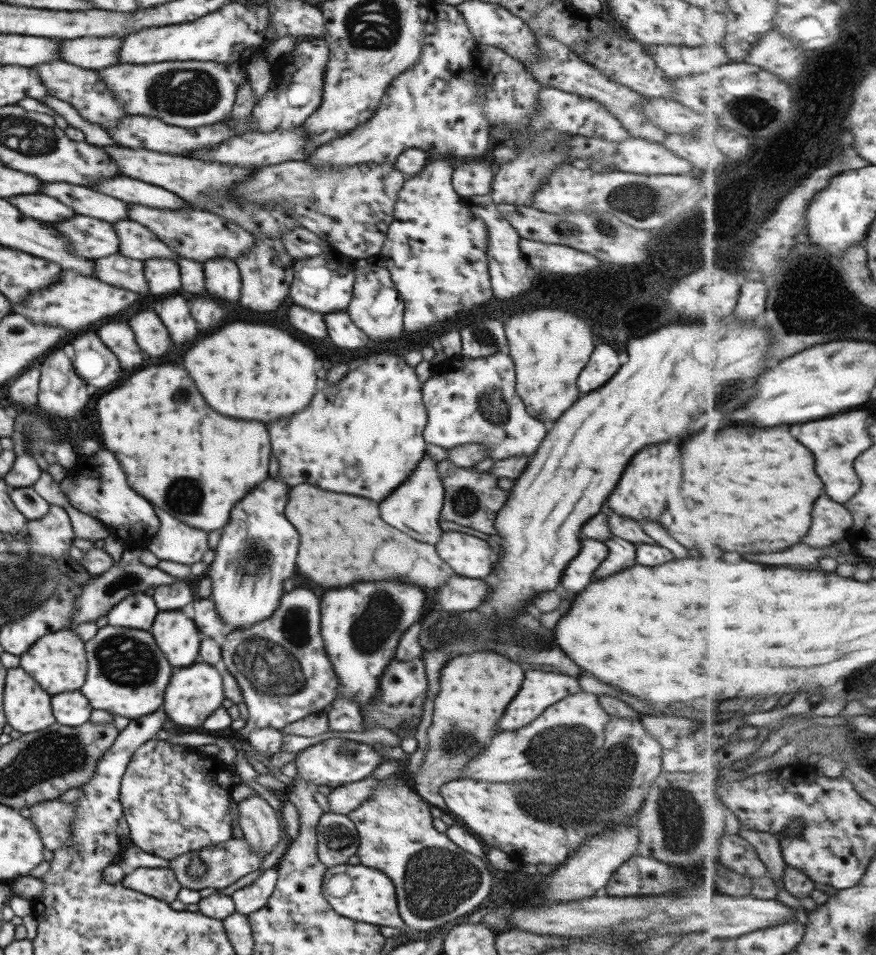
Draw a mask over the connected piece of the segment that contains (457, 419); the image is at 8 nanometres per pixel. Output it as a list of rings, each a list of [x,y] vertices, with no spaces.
[[[494,352],[492,355],[467,359],[452,357],[433,369],[432,375],[422,382],[422,403],[427,415],[422,437],[426,444],[441,448],[453,448],[461,444],[484,444],[489,453],[487,457],[501,460],[511,456],[531,456],[539,442],[546,435],[549,424],[535,420],[524,409],[522,400],[514,389],[514,364],[508,354]]]

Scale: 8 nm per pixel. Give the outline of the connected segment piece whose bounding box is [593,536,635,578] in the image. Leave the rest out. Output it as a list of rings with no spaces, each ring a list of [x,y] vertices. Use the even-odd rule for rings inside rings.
[[[613,536],[611,540],[605,540],[603,544],[607,546],[609,556],[599,564],[597,572],[593,572],[593,578],[605,578],[605,576],[611,576],[611,574],[635,564],[633,562],[634,545],[630,542]]]

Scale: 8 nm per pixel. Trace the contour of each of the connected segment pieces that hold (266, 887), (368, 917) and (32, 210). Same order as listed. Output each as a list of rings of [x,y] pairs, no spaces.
[[[274,868],[267,869],[243,888],[232,892],[230,899],[234,911],[241,915],[249,915],[264,907],[269,895],[272,894],[277,879]]]
[[[362,864],[343,866],[345,868],[345,874],[351,878],[351,888],[349,892],[342,897],[333,897],[324,890],[324,886],[329,880],[330,876],[333,876],[335,872],[339,872],[341,868],[339,866],[332,866],[325,869],[322,876],[322,895],[323,898],[329,903],[331,910],[338,916],[343,916],[349,920],[374,924],[380,926],[391,926],[391,928],[398,928],[403,934],[415,934],[415,929],[410,929],[398,914],[398,908],[396,905],[396,894],[394,893],[394,886],[392,880],[383,872],[374,868],[366,867]]]
[[[23,194],[23,196],[5,198],[5,200],[9,200],[23,216],[29,216],[41,222],[61,222],[73,216],[73,210],[43,194],[29,194],[29,196]]]

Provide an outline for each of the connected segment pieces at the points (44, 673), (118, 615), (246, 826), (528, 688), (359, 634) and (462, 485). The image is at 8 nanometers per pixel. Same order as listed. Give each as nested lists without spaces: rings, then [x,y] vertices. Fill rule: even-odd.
[[[71,629],[47,633],[19,656],[19,666],[51,697],[60,692],[78,691],[86,676],[83,644],[84,642]]]
[[[142,592],[133,593],[107,611],[107,625],[148,631],[158,611],[150,596]]]
[[[250,795],[236,803],[238,812],[238,826],[242,830],[243,838],[250,844],[250,851],[263,853],[264,855],[271,852],[275,844],[281,838],[279,831],[279,820],[271,806],[259,795]]]
[[[525,670],[523,684],[509,706],[505,706],[505,712],[497,722],[497,730],[517,730],[537,718],[553,702],[579,692],[575,678],[555,672]]]
[[[377,580],[327,590],[325,596],[321,596],[319,636],[339,682],[335,695],[337,700],[353,700],[362,711],[377,698],[374,694],[379,678],[394,658],[401,633],[413,622],[419,622],[421,614],[429,606],[429,601],[425,600],[427,592],[414,584]]]
[[[447,459],[437,462],[436,469],[444,488],[440,518],[465,528],[478,530],[483,534],[496,534],[493,526],[496,512],[501,510],[507,498],[507,492],[497,487],[496,476],[485,471],[476,472],[473,467],[459,468]]]

